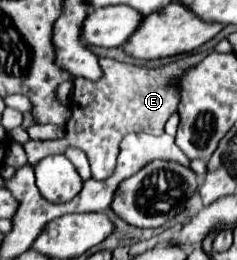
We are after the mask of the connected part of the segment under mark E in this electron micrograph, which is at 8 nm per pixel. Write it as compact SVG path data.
M192 53L180 61L172 61L164 67L158 69L144 69L136 65L126 65L118 63L112 59L100 59L104 77L96 83L86 81L86 79L76 79L74 81L74 91L72 99L68 103L70 107L70 119L68 119L68 131L66 137L56 139L56 141L28 141L24 143L28 161L36 165L40 159L54 155L54 153L64 153L68 147L78 147L80 151L86 153L90 167L92 167L92 177L94 179L106 179L114 173L116 169L116 157L118 157L118 145L124 135L128 133L152 133L152 135L162 135L164 133L164 123L168 117L176 111L180 103L180 91L176 81L196 63L200 63L204 53Z

